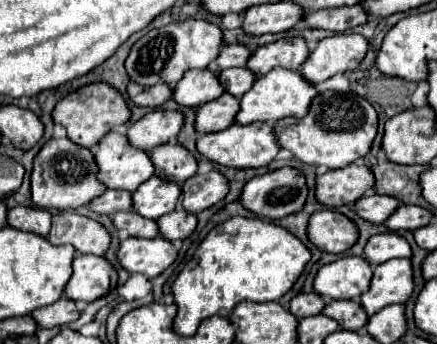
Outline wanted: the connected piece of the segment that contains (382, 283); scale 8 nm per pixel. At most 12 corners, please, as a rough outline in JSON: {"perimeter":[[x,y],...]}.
{"perimeter":[[389,260],[373,270],[361,296],[369,316],[413,294],[411,260]]}

